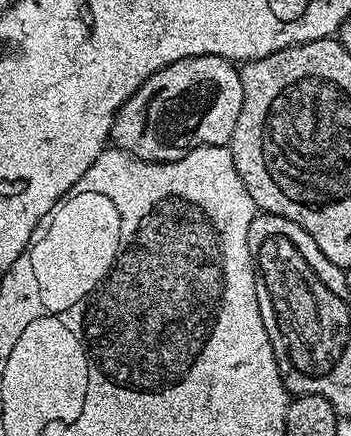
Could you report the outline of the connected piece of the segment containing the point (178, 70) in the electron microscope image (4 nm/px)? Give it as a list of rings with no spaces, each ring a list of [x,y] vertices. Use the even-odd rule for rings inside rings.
[[[202,55],[162,67],[116,112],[111,144],[143,161],[177,161],[203,145],[228,145],[242,111],[239,68],[225,57]]]

